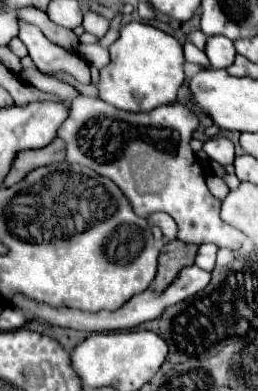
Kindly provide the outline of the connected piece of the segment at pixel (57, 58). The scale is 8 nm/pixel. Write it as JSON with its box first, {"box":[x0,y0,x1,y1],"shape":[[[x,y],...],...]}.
{"box":[18,20,90,84],"shape":[[[18,20],[20,24],[20,34],[18,38],[26,44],[28,48],[28,54],[30,58],[34,60],[36,68],[42,72],[42,74],[56,74],[56,72],[68,72],[72,74],[78,82],[82,84],[90,84],[90,70],[88,70],[88,64],[74,56],[72,52],[52,44],[42,32],[38,26],[34,24],[28,24],[24,20]]]}

